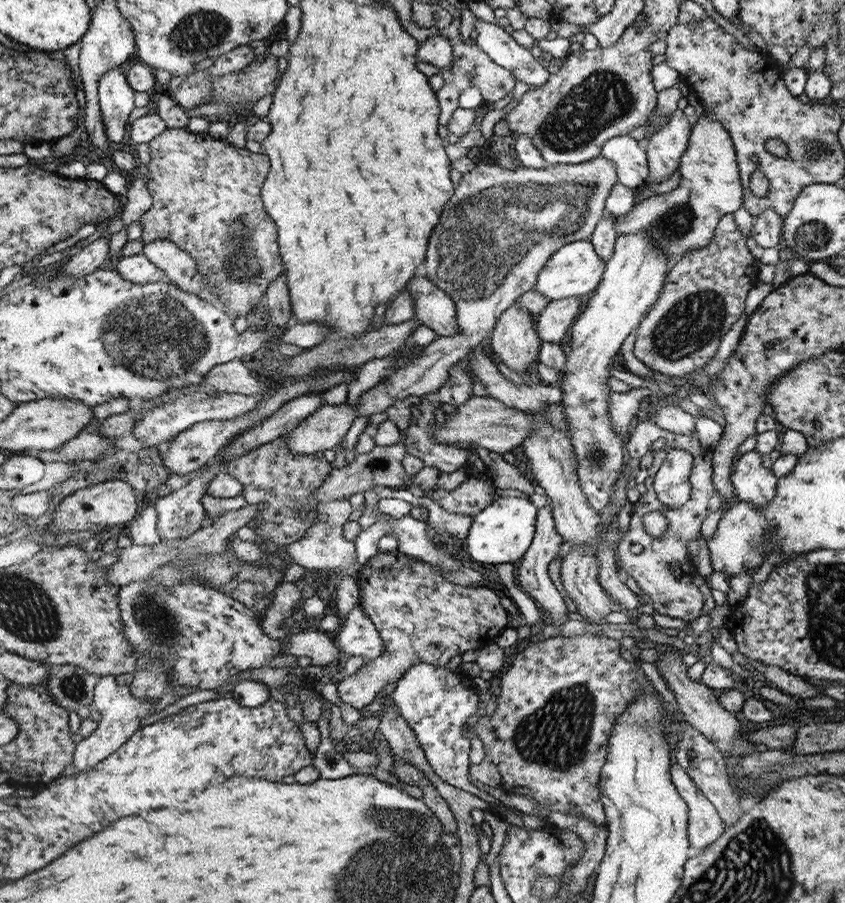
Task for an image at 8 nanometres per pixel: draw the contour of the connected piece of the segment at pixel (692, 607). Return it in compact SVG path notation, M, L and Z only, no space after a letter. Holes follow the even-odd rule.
M664 429L660 436L666 439L667 447L654 451L653 463L642 476L647 492L640 495L634 503L630 527L623 536L615 555L623 575L634 577L640 589L650 598L651 606L655 612L666 614L666 616L674 616L674 618L682 618L684 621L690 620L691 622L701 616L700 612L702 612L705 599L696 584L681 584L680 578L684 578L689 574L692 576L692 573L696 571L693 568L690 572L684 574L684 570L682 570L682 566L690 568L690 565L692 565L686 547L690 541L694 541L702 533L702 522L706 520L706 516L710 516L712 512L716 512L720 508L721 496L713 485L712 447L700 444L695 432L692 434L674 434ZM676 448L689 452L693 458L692 472L689 478L691 495L686 504L683 504L680 508L671 509L655 501L653 479L656 471L664 462L667 451ZM652 511L660 511L669 522L668 531L658 539L650 537L650 534L644 531L642 524L643 516Z

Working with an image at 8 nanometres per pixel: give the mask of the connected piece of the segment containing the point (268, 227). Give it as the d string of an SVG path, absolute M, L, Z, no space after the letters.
M168 128L162 132L158 137L149 142L151 152L151 161L148 165L151 178L149 179L147 190L153 200L152 207L149 208L141 216L142 234L141 240L144 244L150 244L155 240L170 240L179 246L182 250L188 251L190 256L197 260L197 271L202 273L209 282L211 292L217 294L220 301L232 318L246 316L252 308L255 308L261 302L267 288L270 287L272 282L278 279L279 274L282 272L282 261L280 260L280 253L278 252L278 243L276 242L276 227L277 224L271 219L270 214L267 212L266 206L263 204L262 191L265 179L271 170L270 157L261 153L254 153L246 148L236 148L226 141L226 139L214 139L208 133L195 134L187 128Z

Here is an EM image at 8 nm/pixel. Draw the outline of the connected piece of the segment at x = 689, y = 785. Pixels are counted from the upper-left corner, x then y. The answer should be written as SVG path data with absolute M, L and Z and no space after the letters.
M678 763L671 766L671 777L676 790L688 806L688 838L693 852L702 852L709 844L725 831L725 824L720 818L711 800L696 786L692 777Z

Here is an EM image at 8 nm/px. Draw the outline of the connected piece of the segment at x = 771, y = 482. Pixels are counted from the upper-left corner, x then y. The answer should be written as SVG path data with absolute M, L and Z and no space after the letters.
M756 450L737 457L731 481L737 498L753 504L755 508L768 506L776 496L778 477L763 467L762 457Z

